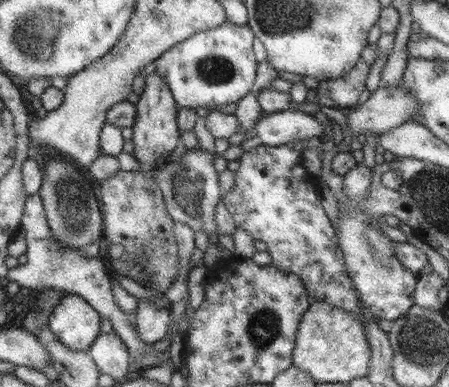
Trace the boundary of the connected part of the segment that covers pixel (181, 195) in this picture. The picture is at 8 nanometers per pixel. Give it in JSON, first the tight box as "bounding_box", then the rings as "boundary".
{"bounding_box":[152,147,222,240],"boundary":[[[201,147],[195,150],[187,149],[181,160],[175,163],[167,161],[152,171],[164,195],[167,211],[174,221],[189,226],[194,233],[205,232],[210,240],[220,235],[215,219],[215,208],[222,201],[222,196],[219,172],[213,166],[215,156],[217,155]]]}

